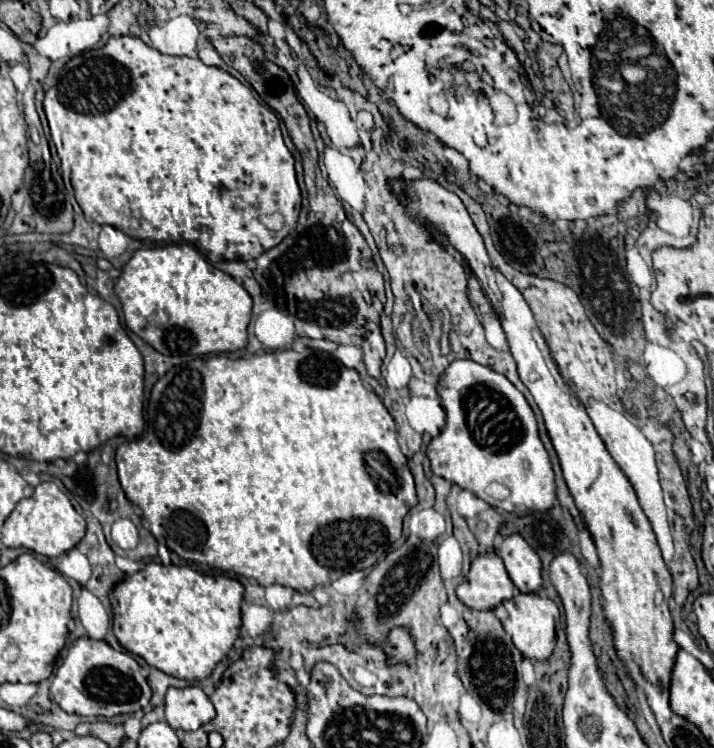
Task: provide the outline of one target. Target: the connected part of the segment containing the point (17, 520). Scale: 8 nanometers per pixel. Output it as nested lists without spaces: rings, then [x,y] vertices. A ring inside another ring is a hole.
[[[31,472],[24,475],[29,485],[36,485],[36,490],[30,498],[20,500],[16,510],[6,518],[2,528],[2,544],[8,548],[28,548],[42,556],[56,558],[72,550],[84,538],[86,522],[74,510],[67,494],[56,486],[55,482],[40,482],[39,478],[38,481],[33,480],[34,477],[38,478],[38,475]]]

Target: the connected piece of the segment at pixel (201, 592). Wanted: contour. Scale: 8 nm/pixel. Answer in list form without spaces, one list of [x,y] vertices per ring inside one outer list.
[[[158,562],[146,564],[136,574],[118,582],[110,594],[114,608],[114,636],[132,654],[142,656],[150,666],[186,680],[202,680],[212,674],[214,666],[228,654],[240,632],[240,604],[244,586],[228,576],[198,574],[188,566],[164,566]]]

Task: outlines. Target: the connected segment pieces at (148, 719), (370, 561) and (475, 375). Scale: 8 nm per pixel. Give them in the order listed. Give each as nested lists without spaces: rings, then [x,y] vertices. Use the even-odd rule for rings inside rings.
[[[155,707],[151,712],[145,714],[143,718],[141,719],[141,727],[142,730],[148,726],[148,724],[161,721],[165,719],[164,715],[164,708],[161,707]]]
[[[288,348],[250,358],[212,356],[208,360],[196,358],[188,364],[174,366],[154,384],[148,402],[148,416],[148,434],[136,442],[124,442],[116,450],[118,478],[122,490],[126,492],[126,498],[142,510],[144,518],[150,522],[152,536],[160,544],[166,544],[180,558],[208,564],[210,568],[236,572],[238,576],[254,578],[260,586],[282,584],[306,594],[314,586],[330,584],[344,572],[374,566],[400,538],[402,518],[412,506],[416,506],[414,478],[408,470],[406,456],[400,450],[394,418],[390,416],[382,400],[374,392],[364,388],[360,374],[354,368],[342,366],[320,350],[306,348],[302,352],[296,352]]]
[[[474,360],[450,362],[436,384],[436,390],[438,390],[440,402],[446,410],[446,426],[428,444],[428,458],[430,458],[432,472],[436,476],[446,478],[448,482],[458,484],[464,490],[474,492],[476,496],[486,500],[490,506],[498,506],[506,512],[516,512],[518,516],[524,516],[534,510],[552,508],[552,504],[556,500],[554,472],[552,472],[548,452],[538,436],[536,416],[534,416],[530,404],[526,402],[524,394],[520,390],[516,390],[516,386],[504,374],[498,374],[492,368],[482,366]],[[490,482],[504,484],[510,490],[510,498],[496,500],[490,494],[486,494],[486,486]]]

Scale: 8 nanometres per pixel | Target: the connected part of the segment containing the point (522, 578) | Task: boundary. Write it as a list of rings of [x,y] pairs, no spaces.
[[[518,532],[502,540],[498,554],[520,592],[538,592],[542,584],[542,564],[536,550]]]

